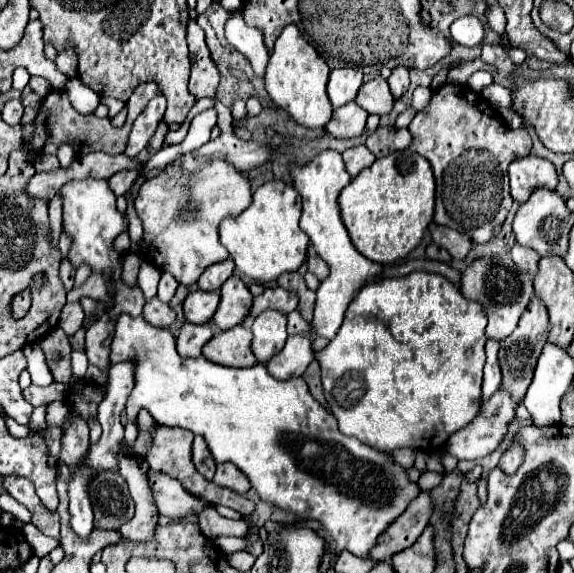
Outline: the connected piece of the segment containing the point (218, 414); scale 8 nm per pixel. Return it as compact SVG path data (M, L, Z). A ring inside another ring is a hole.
M117 317L117 319L115 319L115 335L113 335L113 343L111 343L111 363L121 363L121 361L135 361L135 387L133 387L133 391L131 391L127 403L125 403L127 423L125 425L124 441L128 447L122 450L122 453L126 457L132 454L129 447L133 444L138 435L136 423L137 413L139 413L141 409L147 409L157 425L163 425L163 427L181 427L181 429L189 429L189 431L195 433L195 435L201 435L201 437L205 439L205 443L207 443L207 447L209 447L213 459L215 459L217 463L233 463L235 467L239 467L239 469L247 475L247 479L251 481L251 487L259 493L261 499L265 499L265 501L269 501L269 503L273 503L273 505L277 505L277 507L281 507L281 509L287 509L287 511L291 511L291 513L295 513L295 515L301 515L303 519L315 519L315 521L319 521L319 523L323 525L323 529L335 539L335 543L337 543L337 553L341 553L343 549L347 549L347 551L351 551L351 553L357 555L357 557L367 557L367 553L369 553L369 549L375 545L377 537L407 509L409 501L419 495L417 483L409 483L409 479L407 479L407 475L405 475L405 469L403 469L399 463L395 463L393 459L389 459L385 453L381 453L381 451L377 451L377 449L373 449L373 447L369 447L369 445L363 445L359 439L341 435L339 429L337 429L337 419L335 419L331 413L327 413L327 411L311 397L311 393L309 393L309 389L307 389L307 383L305 383L301 377L297 377L297 379L287 379L287 381L279 381L279 379L271 377L263 365L253 365L253 367L245 367L245 369L233 369L233 367L223 367L223 365L211 363L211 361L205 359L205 357L201 357L201 361L183 359L183 357L179 357L179 353L177 353L177 349L175 349L175 339L173 339L173 335L171 335L167 329L157 329L157 327L149 325L143 317ZM287 435L289 435L289 439L301 439L301 437L307 439L307 437L309 437L309 439L315 439L315 441L325 441L325 443L331 443L331 441L333 441L333 443L339 443L345 451L349 451L349 457L353 459L353 467L355 467L355 465L359 467L359 481L351 481L351 479L353 479L351 475L349 475L349 481L345 481L345 479L343 479L343 481L337 481L333 475L329 475L329 477L323 479L323 477L311 475L311 473L307 473L307 471L301 471L301 469L297 467L297 459L293 457L291 449L283 443Z

